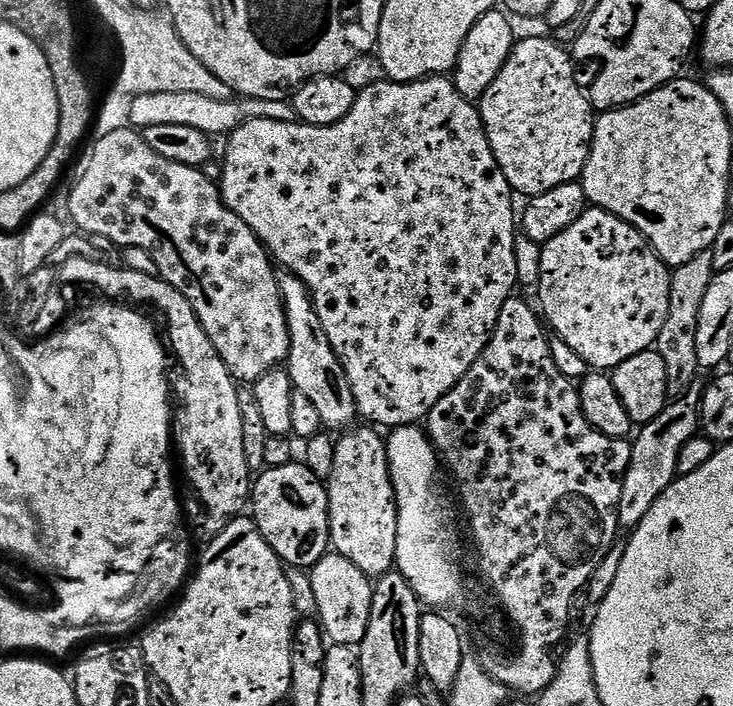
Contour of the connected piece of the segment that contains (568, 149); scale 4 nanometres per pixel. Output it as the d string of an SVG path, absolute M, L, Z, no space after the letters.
M528 36L517 39L506 66L498 70L494 86L478 101L480 117L494 150L494 158L506 174L506 182L513 193L531 198L562 186L579 181L584 175L584 167L592 149L592 130L594 127L594 109L588 101L587 91L576 81L576 68L573 57L565 45L555 39L544 36Z

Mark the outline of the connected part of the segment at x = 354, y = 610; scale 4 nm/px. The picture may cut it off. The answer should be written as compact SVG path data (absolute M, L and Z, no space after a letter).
M335 554L322 557L310 569L310 576L312 576L312 596L316 599L316 612L320 615L318 623L325 637L332 644L353 646L361 644L370 626L373 581L362 570L358 570L354 562Z

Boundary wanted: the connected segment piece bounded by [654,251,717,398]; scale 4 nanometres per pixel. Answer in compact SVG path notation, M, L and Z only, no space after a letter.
M711 251L690 258L682 266L671 269L670 275L670 310L666 314L666 322L662 322L662 330L658 334L654 351L666 362L666 378L668 394L672 398L683 398L687 392L693 391L696 375L702 372L698 362L698 314L702 311L702 302L706 298L706 290L710 290L710 282L716 277L714 258Z

